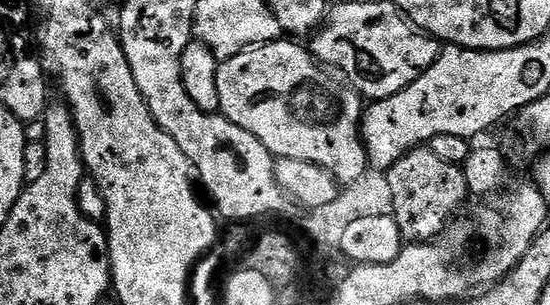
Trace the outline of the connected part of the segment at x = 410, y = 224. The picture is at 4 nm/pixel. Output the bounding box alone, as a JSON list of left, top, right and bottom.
[384,147,467,243]

